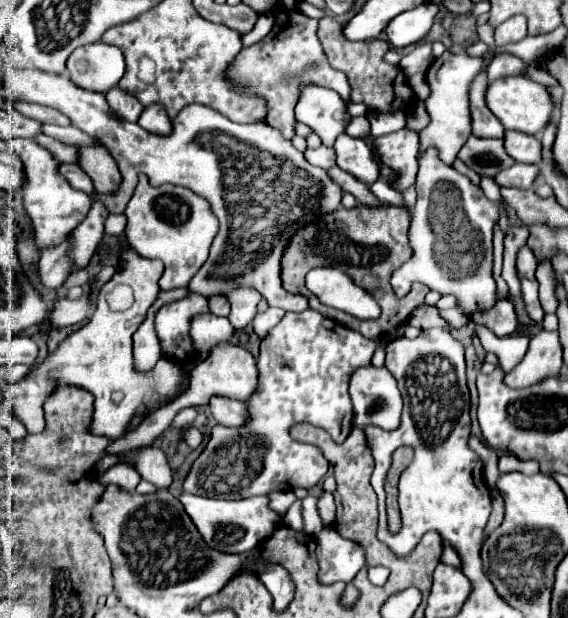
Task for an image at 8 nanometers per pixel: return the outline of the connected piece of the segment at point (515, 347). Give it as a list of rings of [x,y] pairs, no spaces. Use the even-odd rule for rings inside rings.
[[[479,324],[475,326],[475,334],[481,340],[485,352],[493,352],[499,358],[499,366],[503,368],[503,372],[513,370],[527,352],[527,342],[529,342],[527,336],[499,338],[487,326],[479,326]]]

